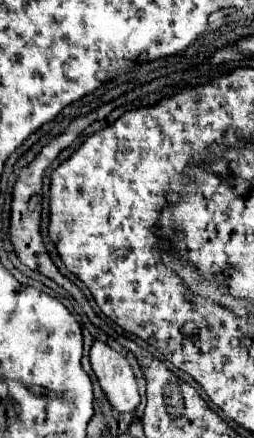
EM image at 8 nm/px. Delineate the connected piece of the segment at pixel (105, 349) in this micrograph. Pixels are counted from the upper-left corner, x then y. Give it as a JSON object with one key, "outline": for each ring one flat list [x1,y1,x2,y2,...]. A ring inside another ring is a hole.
{"outline":[[101,341,93,343,89,359,109,405,119,413,135,411,139,405,139,391,127,359]]}

